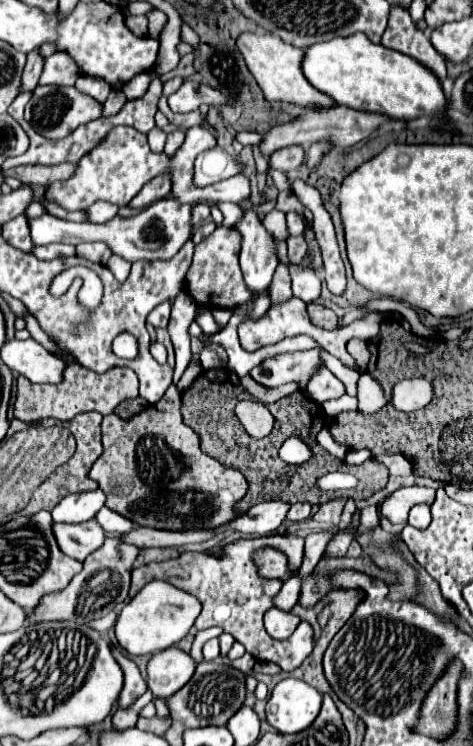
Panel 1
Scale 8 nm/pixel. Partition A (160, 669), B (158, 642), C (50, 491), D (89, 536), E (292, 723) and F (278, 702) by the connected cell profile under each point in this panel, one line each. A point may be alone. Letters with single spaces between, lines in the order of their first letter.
A
B
C
D
E F

